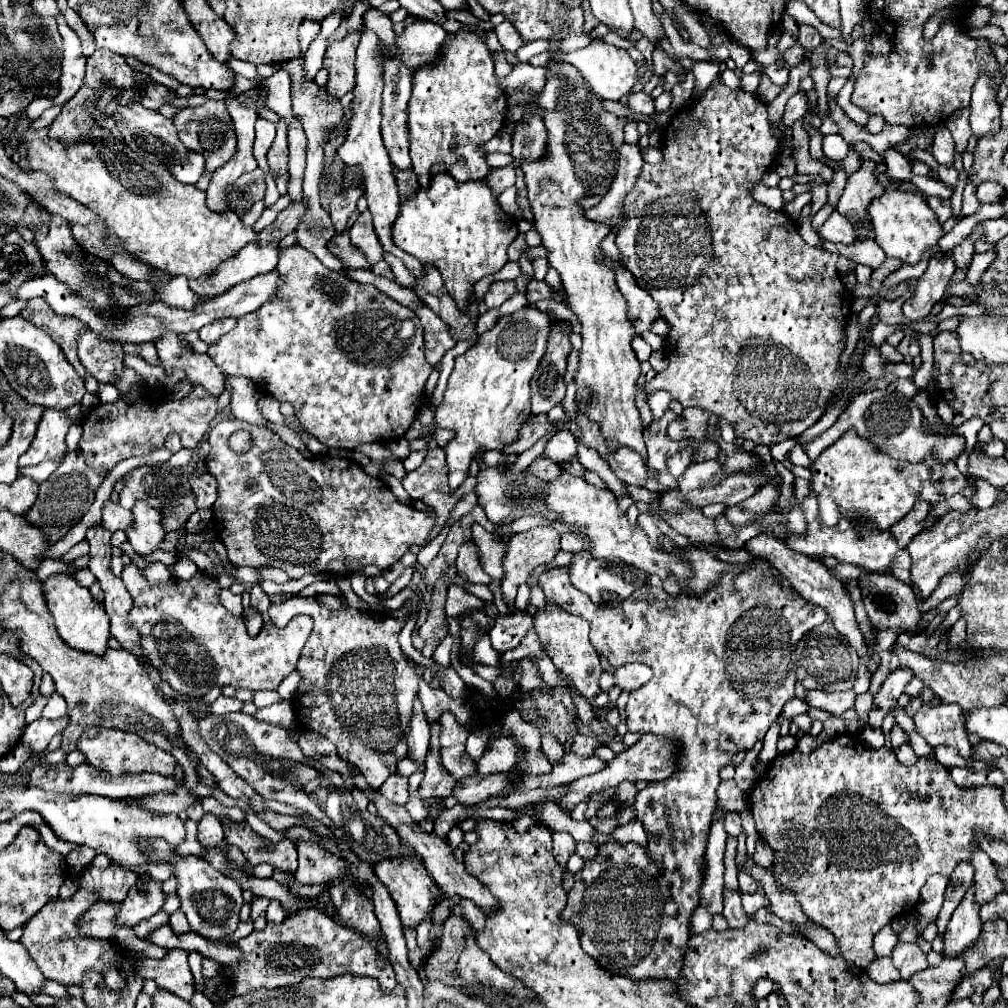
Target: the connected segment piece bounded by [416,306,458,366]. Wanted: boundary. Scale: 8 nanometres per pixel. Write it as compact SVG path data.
M426 306L416 310L416 316L420 318L422 326L424 326L424 340L426 340L426 358L432 366L440 366L442 356L456 346L456 338L450 334L448 324L438 318L432 310L428 310Z

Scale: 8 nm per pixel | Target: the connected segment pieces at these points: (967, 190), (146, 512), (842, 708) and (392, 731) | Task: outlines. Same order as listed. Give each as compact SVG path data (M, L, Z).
M968 178L962 196L962 218L976 213L980 202L976 196L976 187Z
M136 502L132 508L134 514L134 528L126 532L128 542L134 546L136 554L148 556L162 548L166 538L166 530L162 526L162 516L158 510L152 510L146 502Z
M810 690L806 696L806 702L814 708L826 710L832 716L842 716L844 712L848 712L850 708L854 708L856 702L856 694L852 690L848 692L822 692L822 690Z
M292 596L288 600L272 604L268 614L274 624L288 624L298 614L312 616L314 628L298 660L298 672L302 674L300 688L294 696L294 702L298 702L294 704L298 712L298 726L316 730L326 736L340 750L340 758L352 762L364 774L368 786L378 790L378 786L382 786L384 780L394 774L396 762L406 758L408 746L404 746L404 736L410 730L412 706L418 696L418 684L424 672L422 664L410 664L398 644L398 634L404 628L406 620L412 616L412 604L406 618L392 618L384 612L372 610L330 610L322 606L316 596Z

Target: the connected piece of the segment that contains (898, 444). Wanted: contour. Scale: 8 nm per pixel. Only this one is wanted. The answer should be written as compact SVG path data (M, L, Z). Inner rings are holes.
M872 390L872 392L858 394L848 404L848 408L840 414L836 424L832 428L828 428L824 434L820 434L814 442L802 444L808 458L816 460L822 450L826 450L830 444L834 444L852 426L858 430L858 434L862 438L874 442L884 452L888 452L892 458L900 458L900 460L908 460L908 462L920 462L928 454L934 454L940 462L948 462L948 460L956 460L966 448L966 440L962 436L942 438L942 436L930 436L930 434L922 432L922 412L904 394L900 394L896 390Z

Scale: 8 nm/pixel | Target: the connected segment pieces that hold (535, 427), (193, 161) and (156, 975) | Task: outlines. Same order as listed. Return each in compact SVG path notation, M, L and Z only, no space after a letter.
M544 414L536 416L536 422L532 422L532 426L525 424L522 426L519 434L519 439L510 445L504 447L503 451L507 454L520 455L528 448L532 448L550 428L550 422Z
M188 154L188 160L180 166L172 166L172 174L184 184L196 184L204 172L204 158L200 154Z
M174 948L160 960L146 958L142 962L146 962L144 976L152 978L162 990L168 990L168 992L172 992L184 1000L192 998L194 980L192 980L184 950Z

